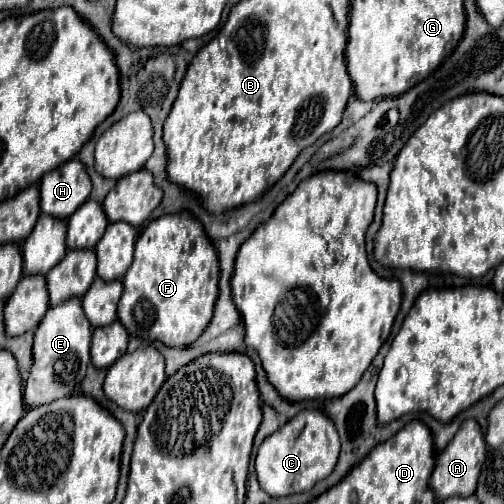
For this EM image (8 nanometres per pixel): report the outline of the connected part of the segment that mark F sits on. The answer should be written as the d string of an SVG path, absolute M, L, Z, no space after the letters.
M188 212L164 214L152 220L140 234L134 250L134 262L124 276L124 296L120 298L118 320L124 328L142 340L160 340L166 346L184 348L198 340L214 316L214 304L218 300L218 258L212 240L206 236L202 224Z

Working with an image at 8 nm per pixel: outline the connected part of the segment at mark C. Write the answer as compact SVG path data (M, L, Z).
M302 410L260 444L256 454L256 474L260 488L264 488L264 492L274 498L302 494L332 474L338 462L338 454L340 436L334 422L322 412Z

